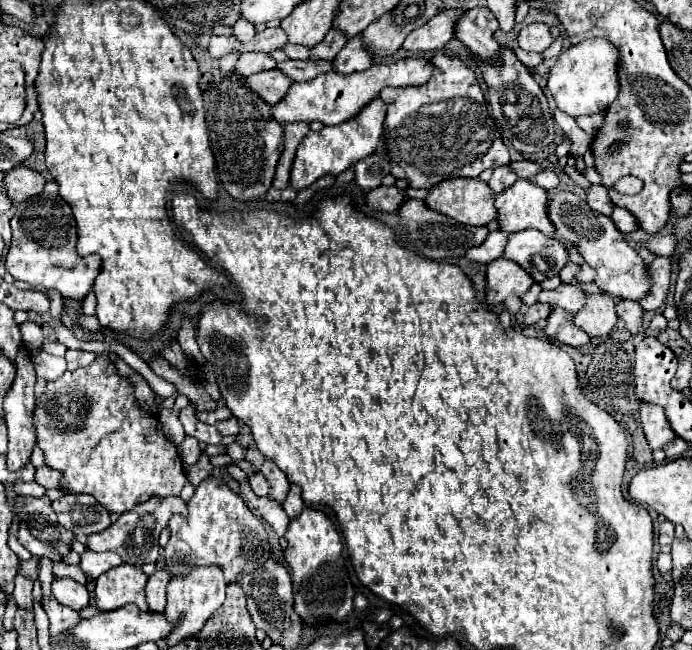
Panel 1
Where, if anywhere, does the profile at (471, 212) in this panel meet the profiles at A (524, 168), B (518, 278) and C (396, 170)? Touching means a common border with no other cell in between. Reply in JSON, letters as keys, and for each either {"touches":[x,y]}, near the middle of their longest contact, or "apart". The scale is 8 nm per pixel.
{"A":"apart","B":"apart","C":{"touches":[452,177]}}

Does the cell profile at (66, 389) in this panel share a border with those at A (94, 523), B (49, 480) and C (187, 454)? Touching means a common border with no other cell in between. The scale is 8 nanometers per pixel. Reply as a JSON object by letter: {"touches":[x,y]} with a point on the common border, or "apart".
{"A":{"touches":[93,497]},"B":{"touches":[58,470]},"C":{"touches":[180,457]}}

